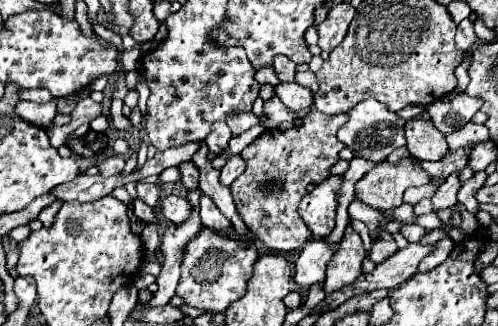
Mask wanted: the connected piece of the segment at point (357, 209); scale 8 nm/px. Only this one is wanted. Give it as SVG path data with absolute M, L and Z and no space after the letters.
M357 199L349 205L349 215L351 215L353 219L363 221L363 223L367 225L367 229L369 229L373 241L377 239L377 235L381 233L381 229L383 229L383 227L387 225L387 221L389 221L383 211L373 209L373 207L369 207L369 205L363 205L363 203L357 203Z

